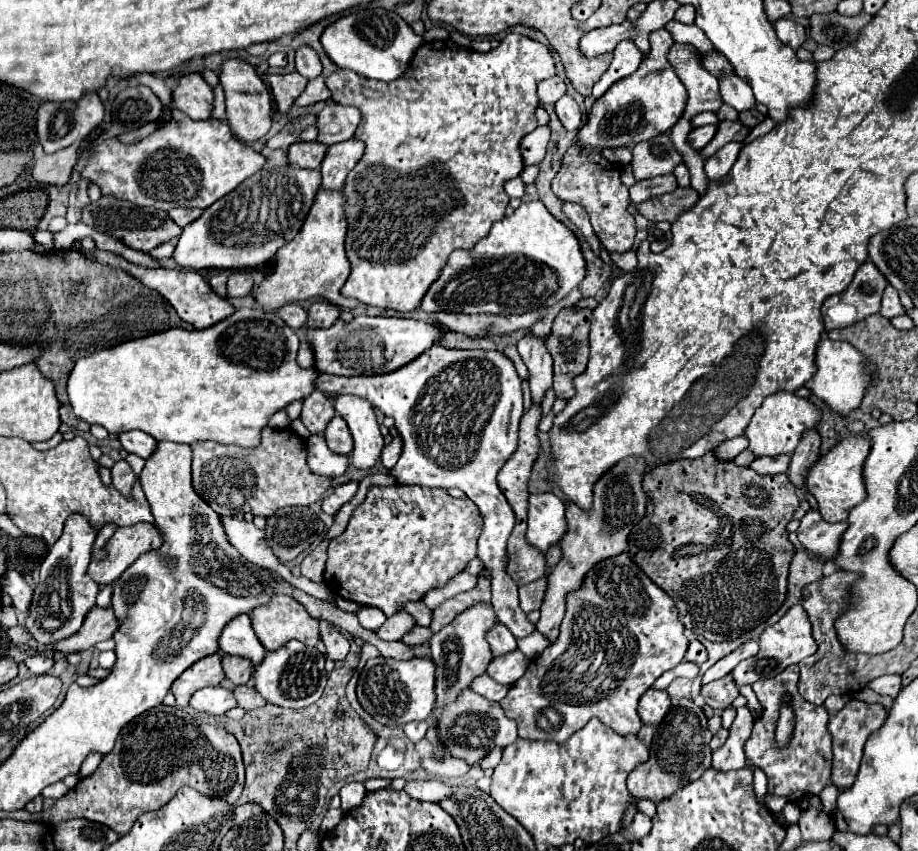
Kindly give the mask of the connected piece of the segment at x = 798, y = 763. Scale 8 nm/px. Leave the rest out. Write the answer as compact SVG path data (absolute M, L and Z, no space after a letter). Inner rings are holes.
M790 665L786 667L780 675L756 681L752 685L760 705L762 705L762 715L760 719L754 721L754 729L750 739L746 741L746 757L748 761L762 769L768 777L768 791L776 797L784 795L792 803L802 803L808 795L818 795L826 783L830 781L830 765L832 765L832 735L828 731L828 711L826 707L818 707L808 703L800 693L798 693L798 667ZM782 695L792 695L792 705L796 711L796 727L794 727L794 737L792 745L786 751L778 751L772 747L772 725L778 719L778 699Z

